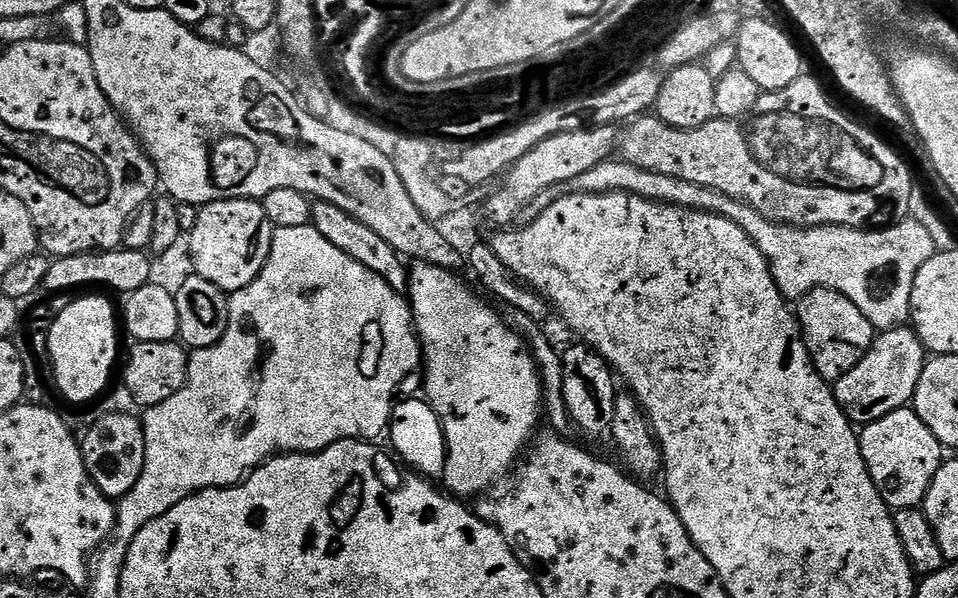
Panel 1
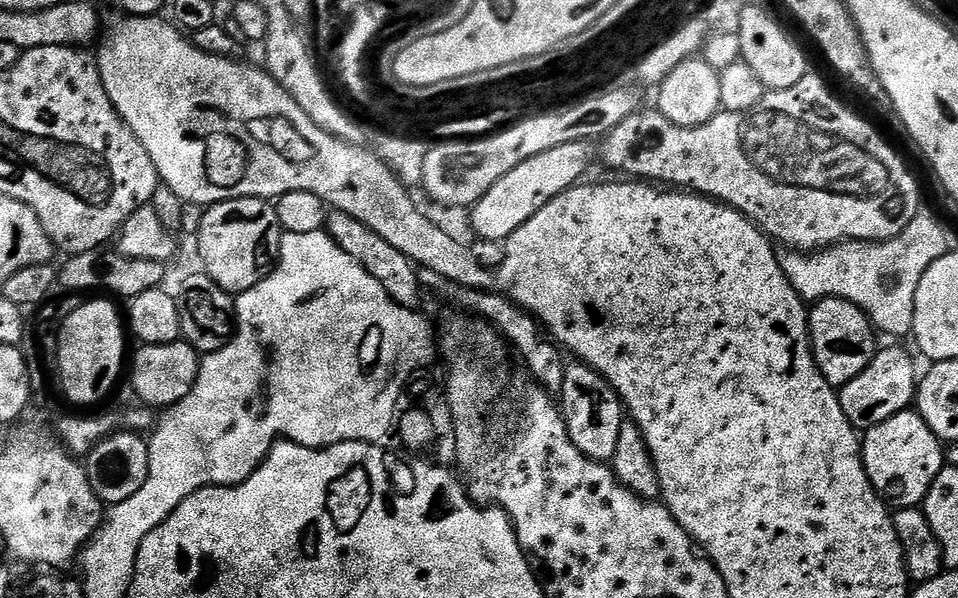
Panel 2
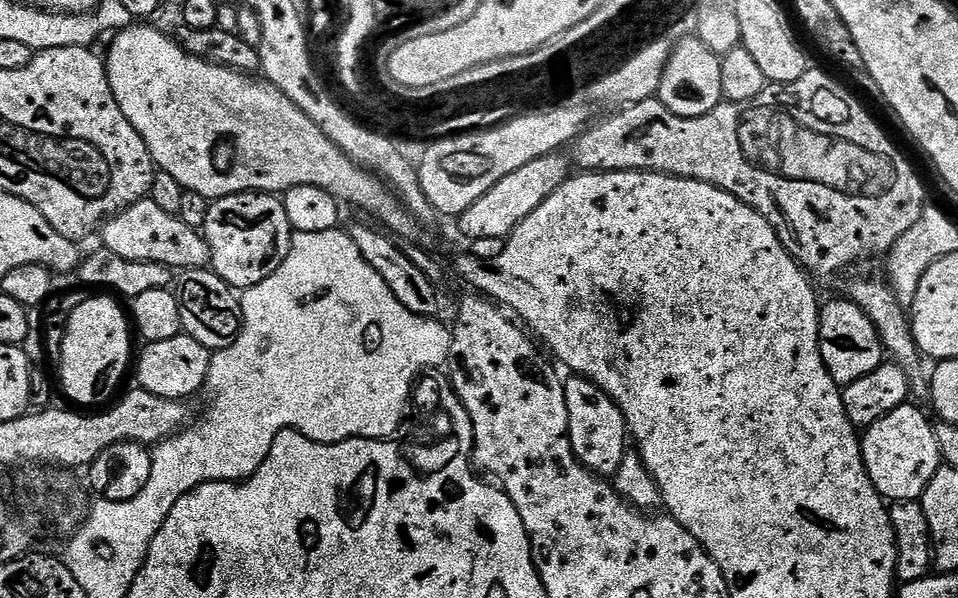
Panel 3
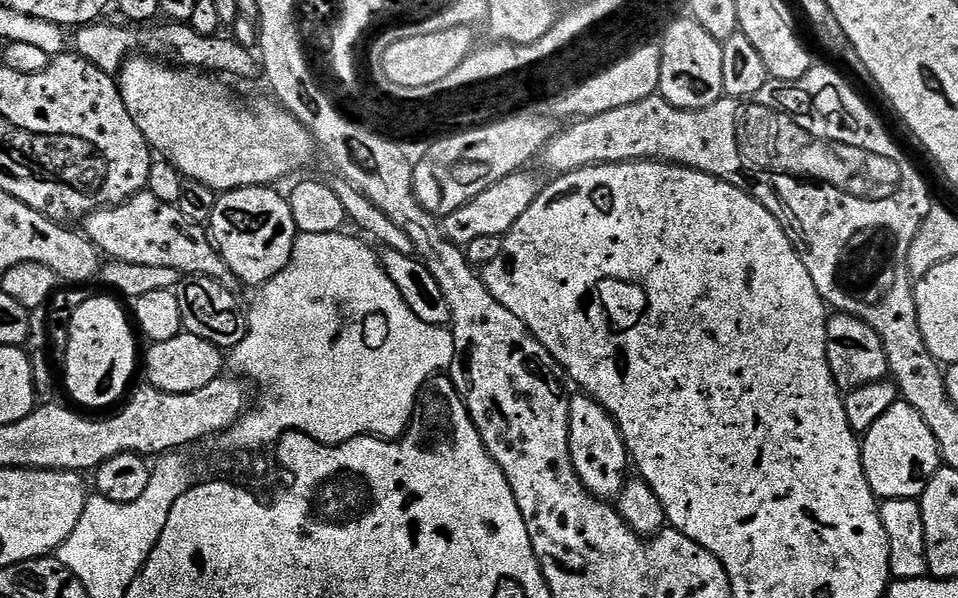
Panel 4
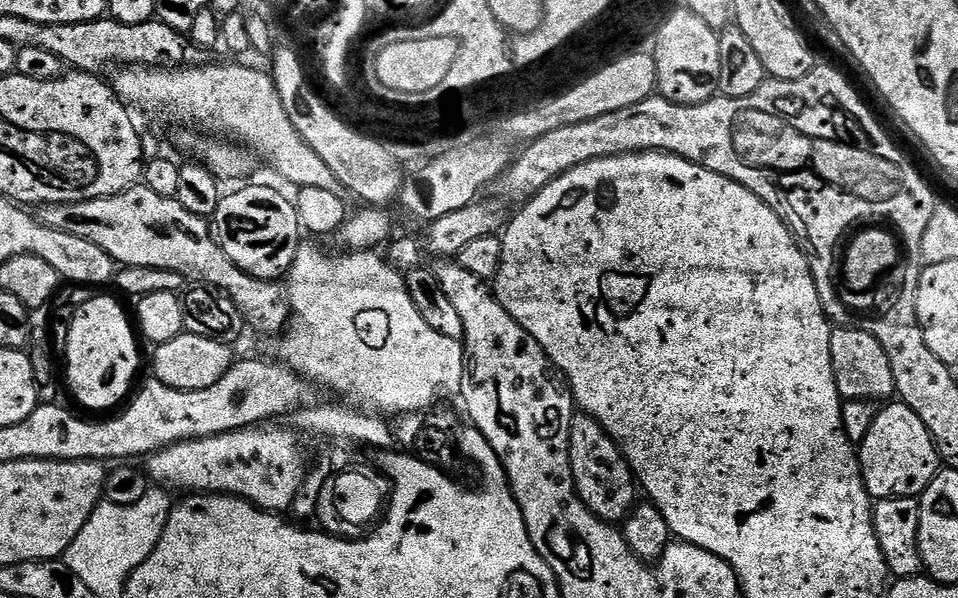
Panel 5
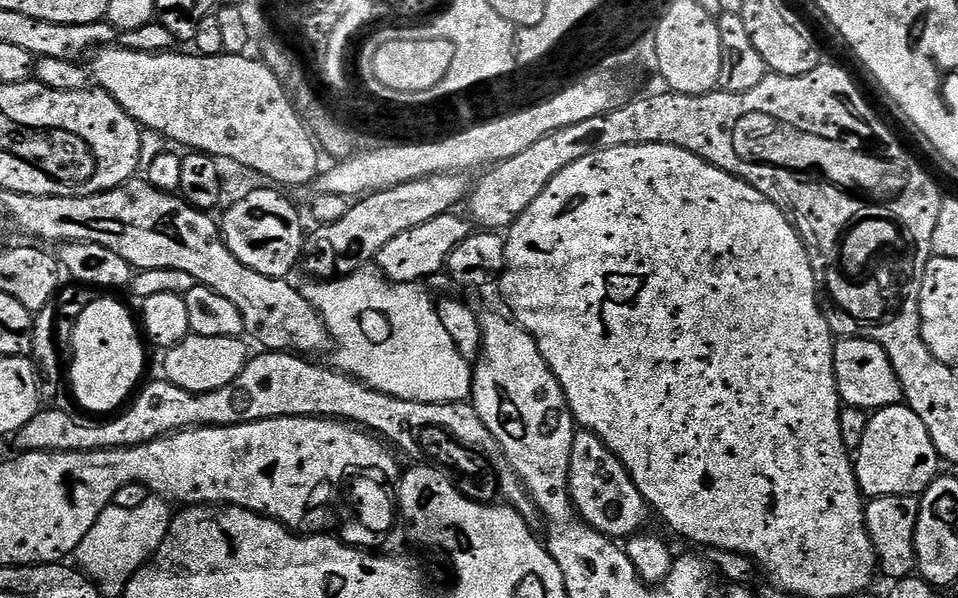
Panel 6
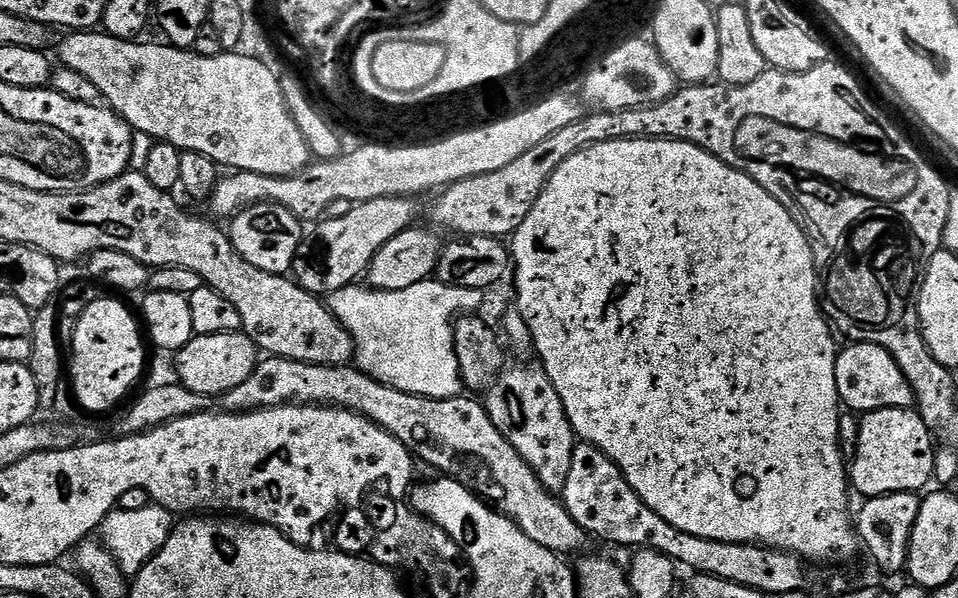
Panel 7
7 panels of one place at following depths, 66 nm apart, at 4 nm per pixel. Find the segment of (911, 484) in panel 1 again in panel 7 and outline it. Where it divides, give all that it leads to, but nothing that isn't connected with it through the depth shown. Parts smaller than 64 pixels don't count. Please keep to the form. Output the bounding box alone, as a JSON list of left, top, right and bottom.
[850,408,938,497]

